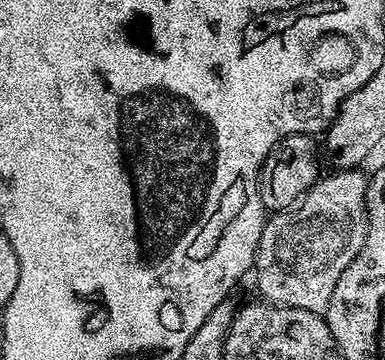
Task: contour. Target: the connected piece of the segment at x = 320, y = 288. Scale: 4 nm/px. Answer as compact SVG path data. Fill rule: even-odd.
M359 168L342 169L339 171L329 172L327 175L321 176L316 184L312 186L310 192L303 198L302 203L295 207L276 211L265 220L264 230L260 236L260 242L256 248L256 259L254 262L254 274L256 273L256 285L260 288L259 296L263 298L269 305L281 305L287 309L301 309L302 311L310 311L311 313L327 314L328 304L334 295L334 289L338 287L338 279L342 279L342 271L346 271L346 267L350 267L350 263L360 254L362 247L366 243L366 235L368 234L368 183L369 178L360 174Z

